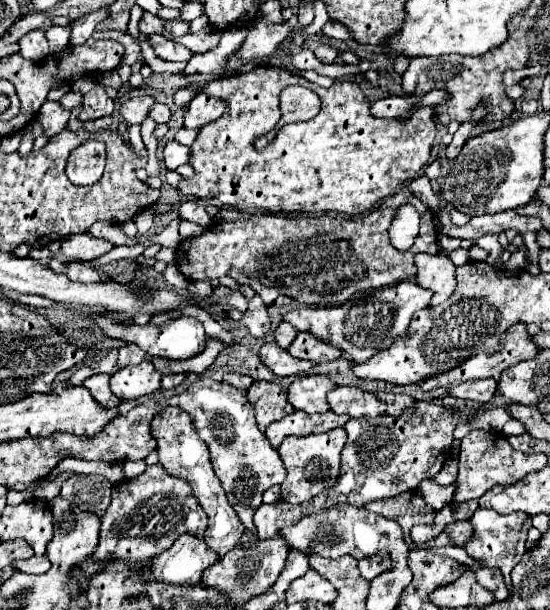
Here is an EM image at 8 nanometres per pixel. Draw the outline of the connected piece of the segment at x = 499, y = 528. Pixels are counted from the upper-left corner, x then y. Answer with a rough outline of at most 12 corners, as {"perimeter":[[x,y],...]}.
{"perimeter":[[476,510],[468,556],[510,572],[526,552],[524,512]]}

